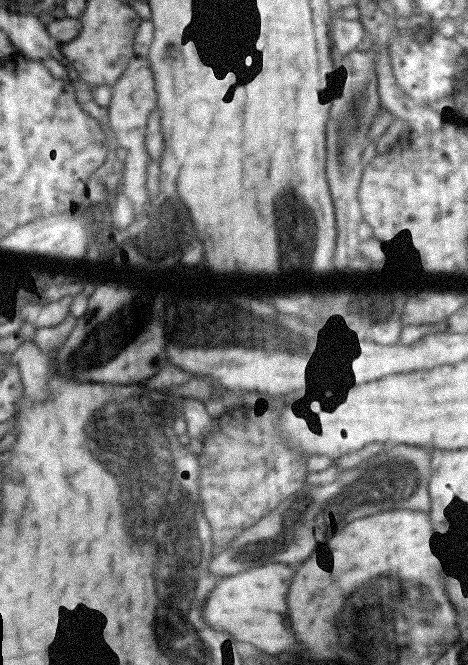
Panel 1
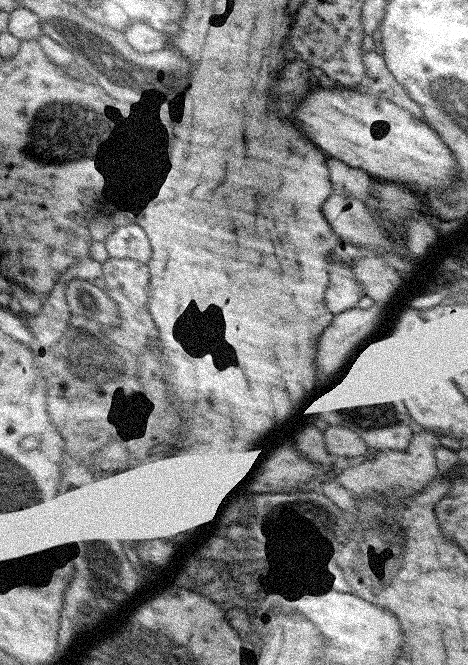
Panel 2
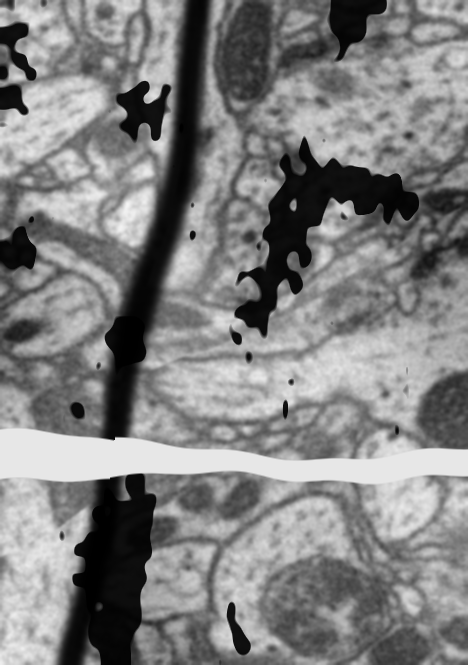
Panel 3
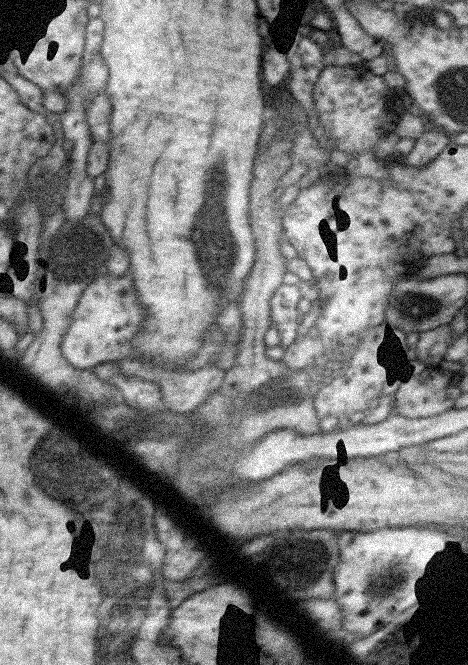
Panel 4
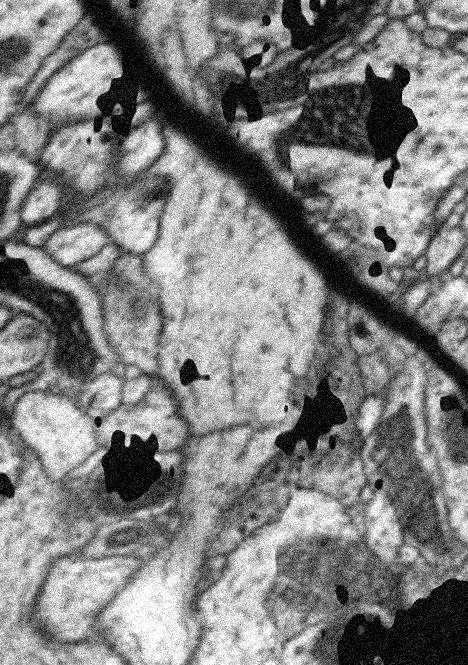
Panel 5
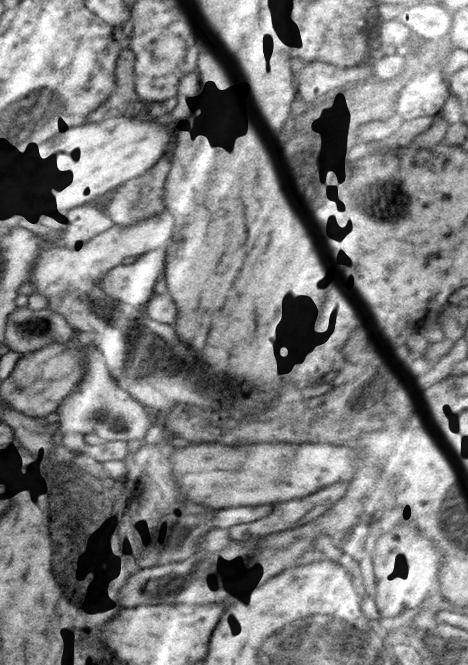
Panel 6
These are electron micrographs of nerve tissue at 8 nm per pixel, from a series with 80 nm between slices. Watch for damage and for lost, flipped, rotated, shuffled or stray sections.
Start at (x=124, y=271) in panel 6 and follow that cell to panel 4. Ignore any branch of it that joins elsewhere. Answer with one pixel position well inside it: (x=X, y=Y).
(x=108, y=316)

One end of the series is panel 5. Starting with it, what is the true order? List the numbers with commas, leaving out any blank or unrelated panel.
5, 2, 6, 3, 1, 4

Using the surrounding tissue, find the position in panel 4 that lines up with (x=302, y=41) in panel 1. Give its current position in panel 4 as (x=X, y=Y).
(x=232, y=75)

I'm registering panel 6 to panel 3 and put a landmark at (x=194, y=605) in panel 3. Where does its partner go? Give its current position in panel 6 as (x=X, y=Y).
(x=189, y=663)

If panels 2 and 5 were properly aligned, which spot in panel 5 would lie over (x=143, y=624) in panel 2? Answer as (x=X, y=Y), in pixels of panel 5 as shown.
(x=312, y=529)

